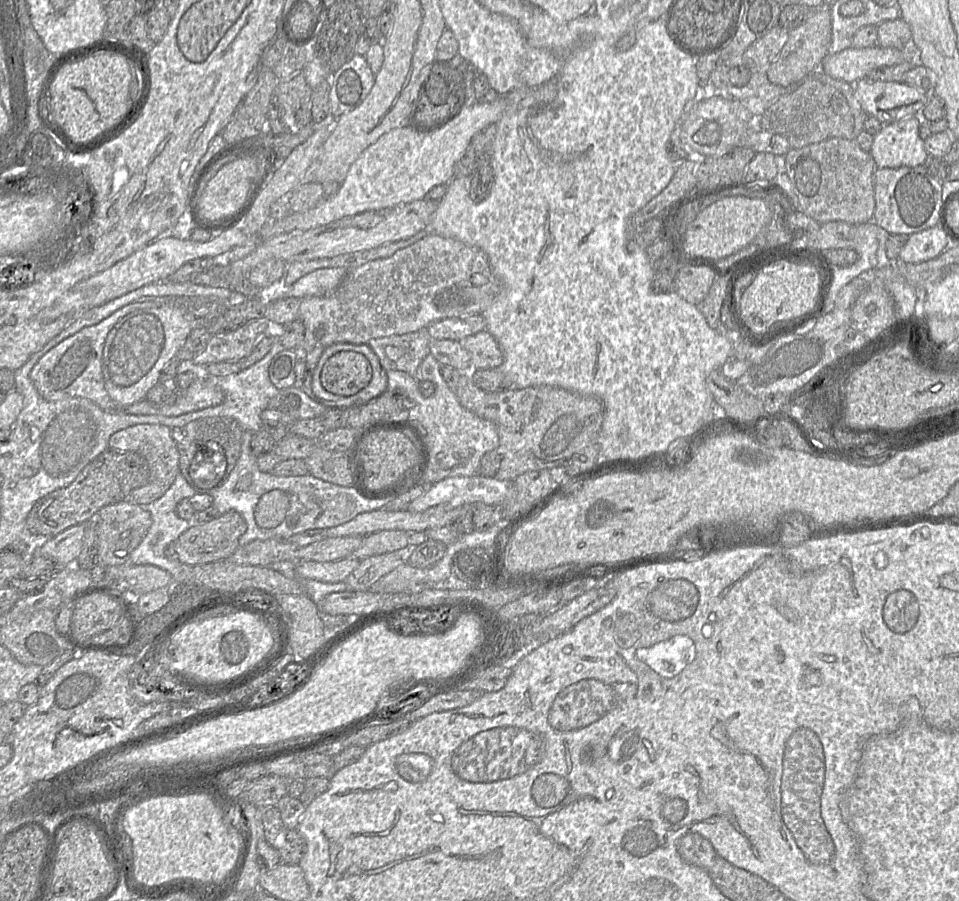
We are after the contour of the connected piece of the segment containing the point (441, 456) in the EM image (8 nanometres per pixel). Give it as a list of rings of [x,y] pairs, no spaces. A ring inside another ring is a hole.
[[[387,371],[387,390],[400,389],[412,402],[412,422],[418,430],[424,432],[429,455],[428,462],[415,487],[440,482],[449,477],[473,476],[479,473],[483,456],[496,449],[499,445],[499,435],[496,425],[478,417],[464,408],[456,393],[449,387],[442,391],[435,387],[435,393],[425,398],[420,392],[417,378],[401,371]]]

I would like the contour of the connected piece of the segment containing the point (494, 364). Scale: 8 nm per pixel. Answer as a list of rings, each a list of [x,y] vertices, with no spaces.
[[[487,330],[465,337],[459,342],[470,353],[473,370],[498,368],[504,361],[497,341]]]

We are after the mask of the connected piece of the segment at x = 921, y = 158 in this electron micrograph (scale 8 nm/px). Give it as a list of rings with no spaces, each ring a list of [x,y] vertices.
[[[920,115],[885,124],[873,137],[870,155],[876,168],[917,167],[924,164],[928,153],[919,136]]]

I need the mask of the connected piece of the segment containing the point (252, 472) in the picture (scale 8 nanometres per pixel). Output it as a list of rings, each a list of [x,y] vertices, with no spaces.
[[[244,431],[242,435],[242,443],[241,443],[241,452],[240,456],[238,458],[238,461],[227,477],[227,479],[219,486],[217,489],[211,494],[212,497],[212,505],[217,510],[218,514],[224,514],[230,510],[234,510],[238,512],[243,519],[245,520],[247,524],[247,529],[245,533],[239,538],[239,545],[244,546],[248,544],[249,542],[253,540],[267,540],[267,539],[289,539],[291,536],[308,531],[308,530],[316,530],[316,529],[329,529],[333,527],[337,527],[339,525],[343,525],[352,519],[354,519],[357,515],[361,513],[371,512],[379,509],[383,509],[385,505],[388,503],[388,500],[394,499],[394,498],[388,498],[385,500],[375,500],[375,499],[367,499],[361,496],[351,485],[351,487],[342,487],[338,486],[326,481],[323,481],[321,479],[318,479],[311,474],[307,474],[304,476],[291,476],[291,477],[281,477],[276,476],[274,474],[265,473],[259,470],[257,466],[257,457],[253,455],[251,451],[251,437],[252,433],[249,431]]]

